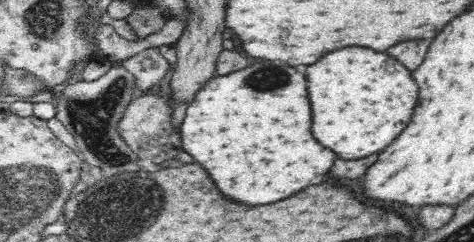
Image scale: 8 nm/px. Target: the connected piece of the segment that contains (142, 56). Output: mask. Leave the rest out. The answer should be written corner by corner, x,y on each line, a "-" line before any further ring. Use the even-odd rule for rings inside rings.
148,48
126,60
114,61
112,66
126,68
133,75
138,91
148,93
151,87
161,83
171,65
158,48

